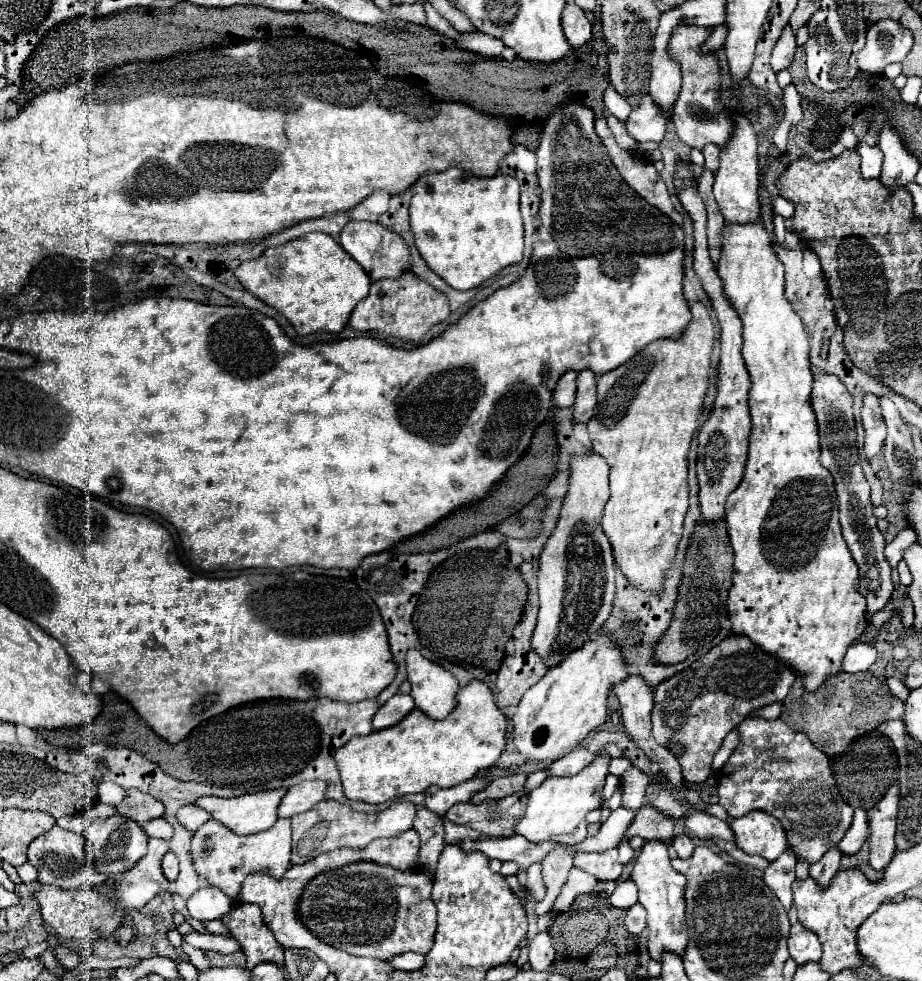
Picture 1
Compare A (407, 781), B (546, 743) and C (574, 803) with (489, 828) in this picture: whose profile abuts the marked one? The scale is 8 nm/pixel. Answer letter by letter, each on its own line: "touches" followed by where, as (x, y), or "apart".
A: apart
B: apart
C: touches (524, 813)

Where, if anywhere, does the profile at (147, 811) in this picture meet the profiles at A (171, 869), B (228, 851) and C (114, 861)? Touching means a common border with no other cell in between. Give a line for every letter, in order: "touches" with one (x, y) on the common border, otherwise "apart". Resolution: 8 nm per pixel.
A: apart
B: apart
C: touches (129, 817)

